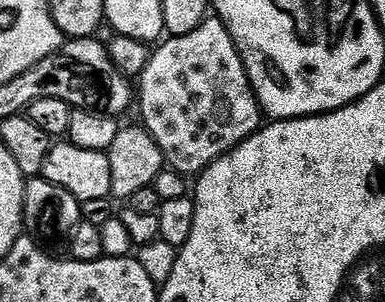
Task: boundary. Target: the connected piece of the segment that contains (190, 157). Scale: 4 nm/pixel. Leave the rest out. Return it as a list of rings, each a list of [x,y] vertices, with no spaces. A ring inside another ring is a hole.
[[[209,16],[201,26],[194,28],[194,32],[177,34],[167,40],[153,49],[150,64],[146,64],[138,79],[138,106],[140,102],[140,114],[144,117],[142,125],[152,133],[152,138],[164,152],[165,163],[173,171],[183,176],[196,176],[261,129],[262,111],[248,82],[244,61],[219,18]]]

